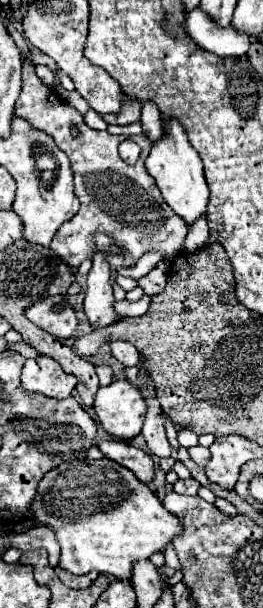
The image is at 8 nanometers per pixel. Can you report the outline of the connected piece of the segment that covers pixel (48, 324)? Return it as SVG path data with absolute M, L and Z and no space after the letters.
M52 296L52 298L44 298L32 304L26 310L26 318L34 322L38 328L62 340L72 338L78 326L76 312L66 296Z

